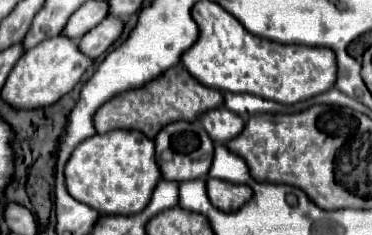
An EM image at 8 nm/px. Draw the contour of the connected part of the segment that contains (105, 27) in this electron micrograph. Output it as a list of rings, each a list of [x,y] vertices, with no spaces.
[[[107,16],[101,24],[97,24],[93,30],[89,30],[83,38],[81,38],[81,52],[91,56],[91,58],[99,58],[101,54],[105,54],[123,34],[123,26],[125,22],[117,16]]]

